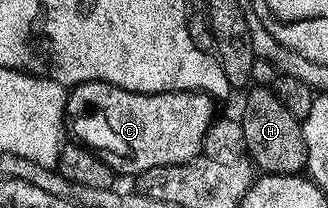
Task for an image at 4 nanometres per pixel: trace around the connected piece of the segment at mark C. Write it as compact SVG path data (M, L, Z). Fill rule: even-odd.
M79 83L68 96L66 123L77 140L89 151L99 153L112 170L124 175L152 171L162 167L178 167L197 158L204 150L204 138L217 118L217 104L202 91L163 91L157 95L140 95L109 83Z

